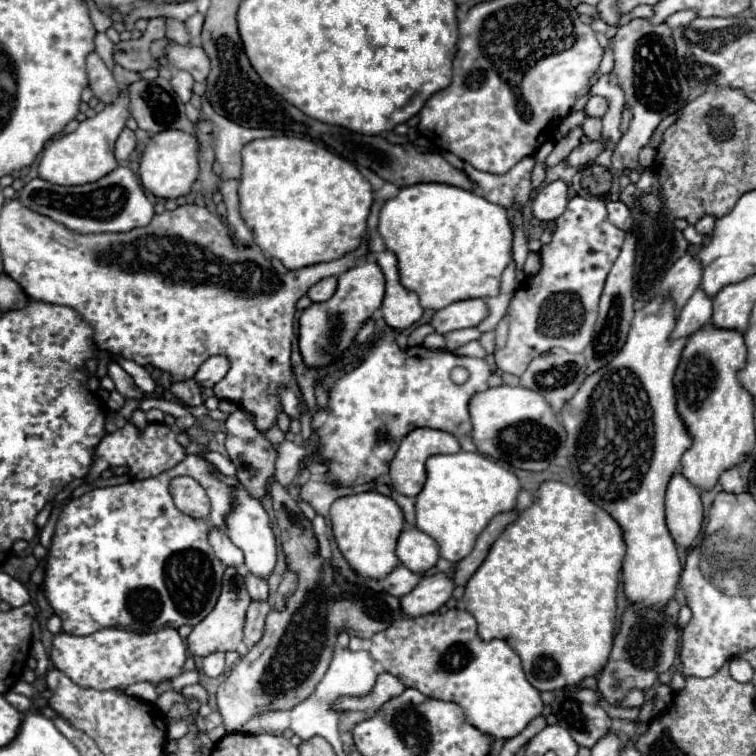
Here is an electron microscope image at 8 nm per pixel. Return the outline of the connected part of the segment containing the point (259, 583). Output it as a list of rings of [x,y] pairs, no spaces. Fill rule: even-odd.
[[[246,573],[244,581],[246,581],[248,593],[250,593],[252,599],[266,599],[268,597],[268,583],[266,583],[266,579],[256,577],[252,573]]]

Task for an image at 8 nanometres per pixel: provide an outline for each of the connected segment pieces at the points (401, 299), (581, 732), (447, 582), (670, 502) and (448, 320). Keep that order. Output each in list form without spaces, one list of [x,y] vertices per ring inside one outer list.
[[[382,251],[382,253],[374,253],[372,257],[382,267],[382,273],[386,277],[386,295],[382,301],[384,321],[396,331],[412,327],[422,317],[424,311],[418,303],[418,295],[408,291],[400,283],[396,269],[396,255],[392,255],[390,251]]]
[[[560,689],[554,693],[552,713],[566,727],[580,747],[594,747],[596,741],[610,729],[612,719],[600,705],[598,693],[590,689]]]
[[[446,573],[424,577],[412,593],[400,599],[402,611],[412,617],[434,613],[452,597],[452,591],[454,591],[454,579],[448,577]]]
[[[682,475],[670,479],[666,491],[666,525],[678,549],[692,547],[704,521],[700,491]]]
[[[466,299],[436,311],[432,319],[432,327],[444,335],[448,331],[476,327],[486,317],[488,317],[488,305],[484,299]]]

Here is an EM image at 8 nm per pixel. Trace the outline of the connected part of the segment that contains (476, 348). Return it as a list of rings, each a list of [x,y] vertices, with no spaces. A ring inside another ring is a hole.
[[[470,341],[470,343],[462,345],[460,349],[456,349],[454,353],[456,355],[468,355],[468,357],[486,357],[486,351],[478,341]]]

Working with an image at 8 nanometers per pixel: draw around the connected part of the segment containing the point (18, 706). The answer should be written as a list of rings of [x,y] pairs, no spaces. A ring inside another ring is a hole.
[[[8,691],[4,697],[6,697],[6,701],[8,701],[16,711],[20,711],[20,713],[24,713],[24,711],[30,709],[30,699],[24,697],[24,695],[20,695],[20,693]]]

